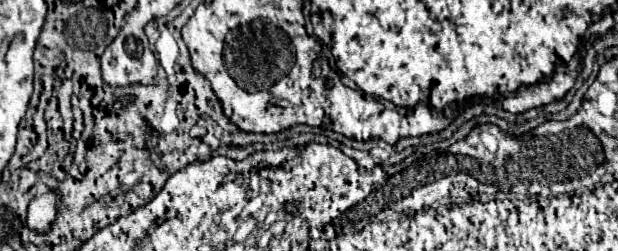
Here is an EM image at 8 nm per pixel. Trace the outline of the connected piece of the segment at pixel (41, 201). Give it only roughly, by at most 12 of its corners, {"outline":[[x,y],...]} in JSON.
{"outline":[[60,193],[36,195],[28,205],[28,229],[48,233],[56,221]]}

